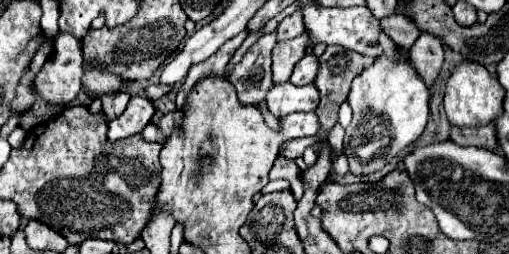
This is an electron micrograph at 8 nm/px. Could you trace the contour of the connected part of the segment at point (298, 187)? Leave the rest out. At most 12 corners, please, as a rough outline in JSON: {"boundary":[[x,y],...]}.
{"boundary":[[278,157],[270,180],[287,179],[299,201],[304,194],[302,172],[293,159]]}

